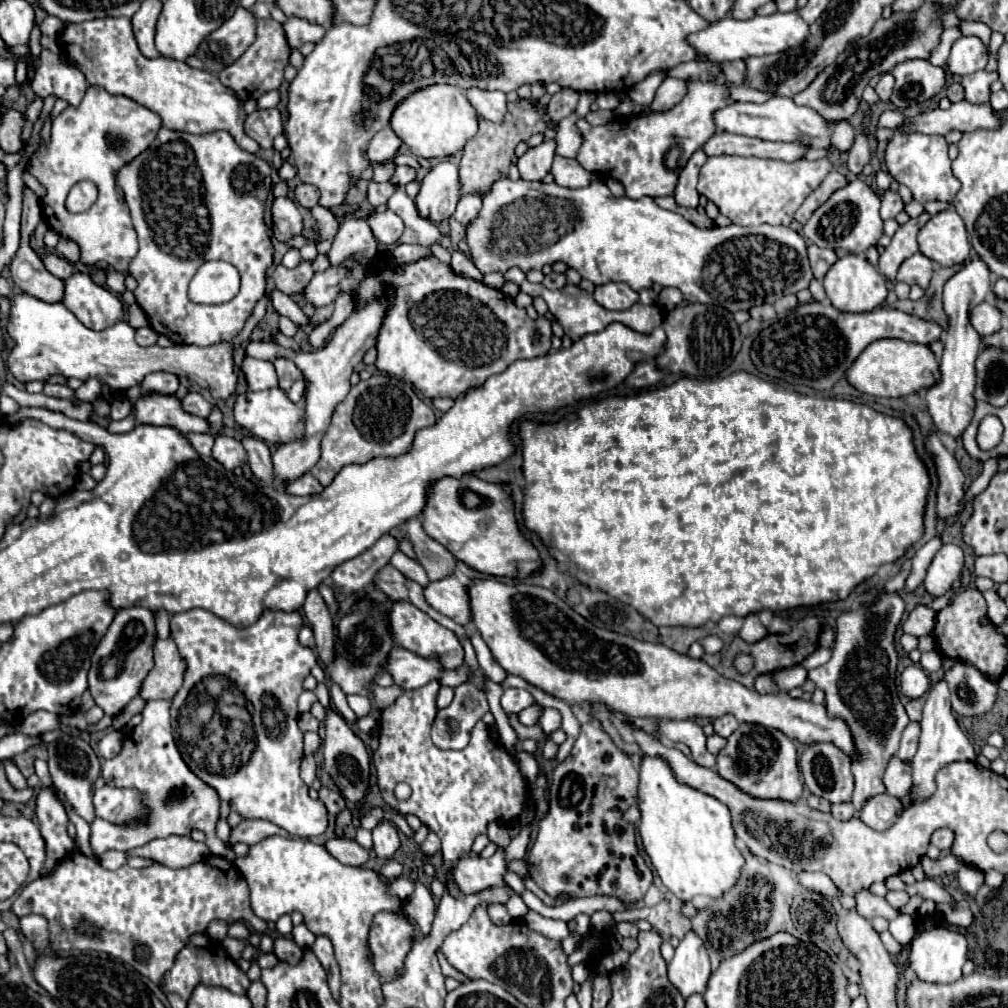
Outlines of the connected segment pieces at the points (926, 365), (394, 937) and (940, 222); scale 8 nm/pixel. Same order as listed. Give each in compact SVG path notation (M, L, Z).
M879 339L879 341L873 341L857 357L853 367L847 371L847 379L855 389L869 393L869 395L907 397L907 395L919 393L921 389L929 389L935 383L939 383L941 371L929 345L895 341L895 339Z
M381 911L375 915L367 949L373 959L373 967L379 973L381 983L387 983L401 975L405 957L417 937L417 927L411 917L393 911Z
M953 207L933 215L921 227L917 241L921 253L943 267L963 263L971 251L965 223Z

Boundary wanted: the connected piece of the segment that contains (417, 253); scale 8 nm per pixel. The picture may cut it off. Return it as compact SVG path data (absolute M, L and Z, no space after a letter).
M397 245L393 251L393 261L395 263L407 263L407 261L417 261L419 257L427 257L431 255L429 247L423 245Z

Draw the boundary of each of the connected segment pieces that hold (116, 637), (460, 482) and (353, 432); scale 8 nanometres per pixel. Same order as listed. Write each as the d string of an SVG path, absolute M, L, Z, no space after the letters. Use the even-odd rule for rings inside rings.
M129 607L129 609L117 611L107 635L97 645L91 657L91 669L89 669L89 691L95 703L107 715L117 715L133 697L137 697L141 681L145 679L145 675L149 673L153 665L155 641L157 641L155 617L149 609Z
M471 473L459 479L441 477L431 483L427 487L427 505L421 519L429 537L445 545L457 559L485 575L509 575L523 581L541 563L537 549L525 541L517 527L511 495L499 485L481 481Z
M375 375L369 381L359 381L357 385L351 387L347 399L337 405L337 413L325 433L325 443L321 443L321 459L313 467L313 477L323 487L327 487L333 481L335 473L339 473L339 469L343 469L345 465L361 465L361 463L367 463L377 457L405 455L413 447L415 433L419 429L431 427L431 425L435 425L433 409L429 405L425 405L405 381L391 377L391 375Z

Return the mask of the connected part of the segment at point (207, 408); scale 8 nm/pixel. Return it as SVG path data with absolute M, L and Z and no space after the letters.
M187 393L183 399L181 399L181 407L183 411L191 413L191 415L197 415L197 417L207 417L207 413L211 413L211 403L201 395L201 393Z

